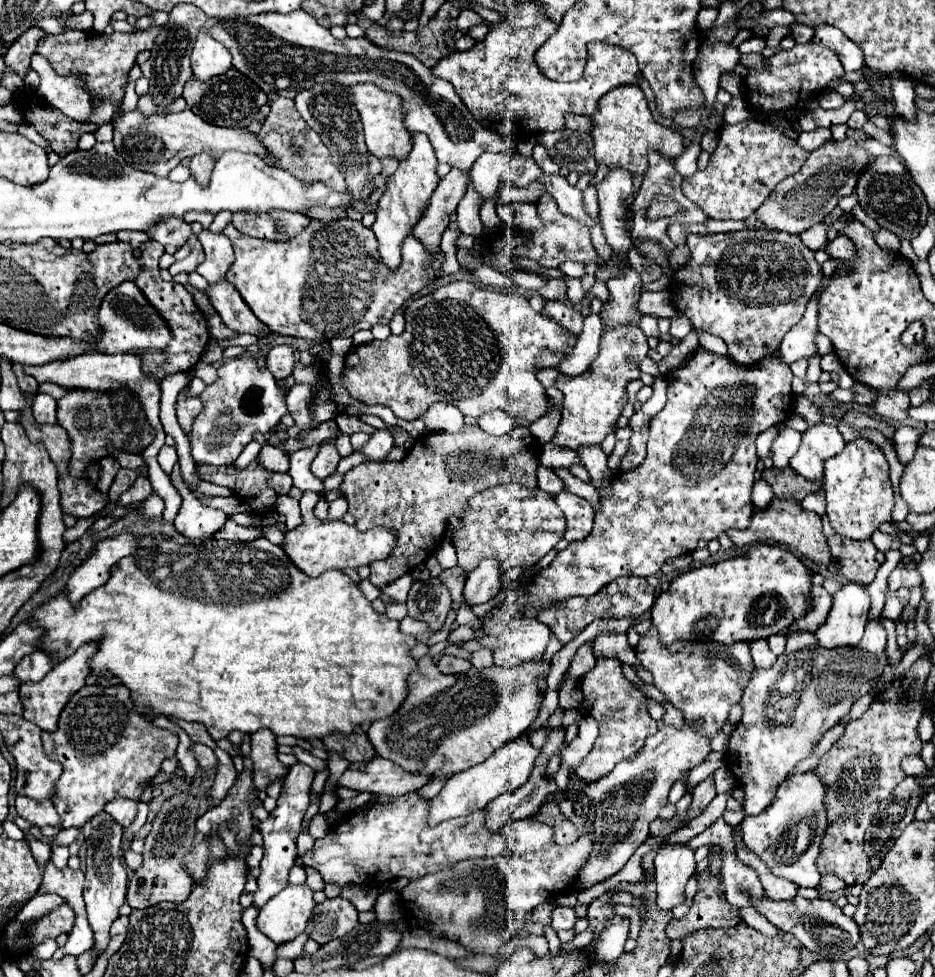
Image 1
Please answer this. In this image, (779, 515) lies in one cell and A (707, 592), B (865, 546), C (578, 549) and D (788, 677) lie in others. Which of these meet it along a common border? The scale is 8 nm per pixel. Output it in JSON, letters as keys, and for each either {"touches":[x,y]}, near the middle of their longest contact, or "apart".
{"A":{"touches":[784,547]},"B":{"touches":[826,539]},"C":{"touches":[742,529]},"D":"apart"}

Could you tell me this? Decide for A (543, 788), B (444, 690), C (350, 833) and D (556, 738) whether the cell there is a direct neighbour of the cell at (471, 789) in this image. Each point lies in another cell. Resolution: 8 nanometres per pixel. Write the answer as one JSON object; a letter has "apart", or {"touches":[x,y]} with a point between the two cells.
{"A":{"touches":[512,790]},"B":{"touches":[480,761]},"C":{"touches":[449,818]},"D":{"touches":[537,757]}}

